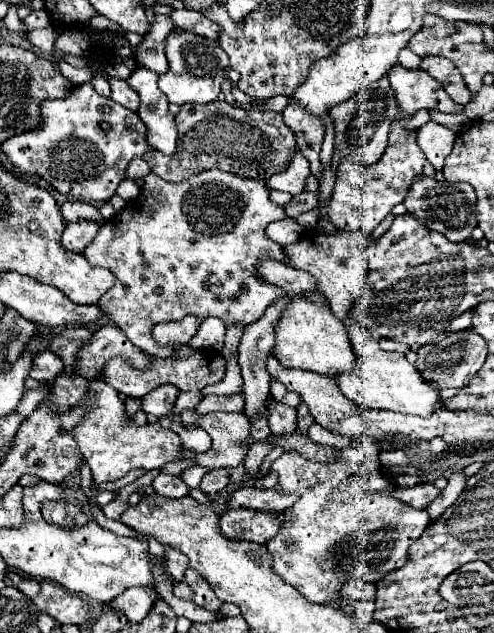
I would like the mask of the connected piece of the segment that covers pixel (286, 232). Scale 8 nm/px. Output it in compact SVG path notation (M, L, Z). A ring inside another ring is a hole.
M282 219L282 221L270 223L268 229L266 229L266 235L268 235L272 241L280 243L282 247L286 247L286 245L290 245L292 241L298 241L300 235L302 235L302 231L304 231L304 229L302 229L294 219Z

